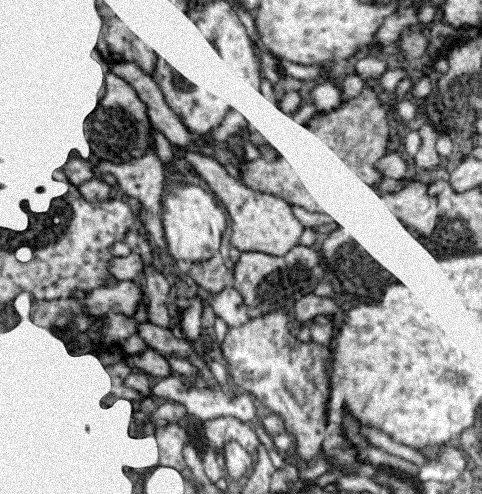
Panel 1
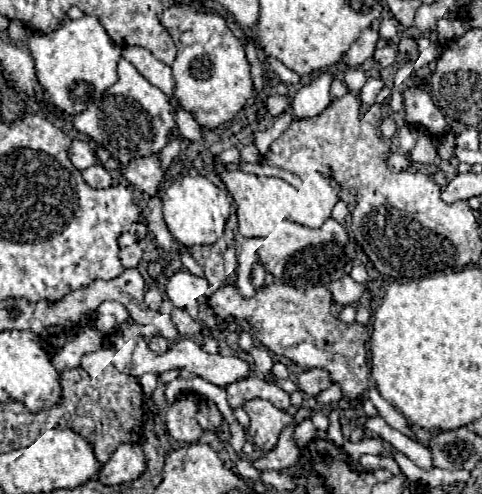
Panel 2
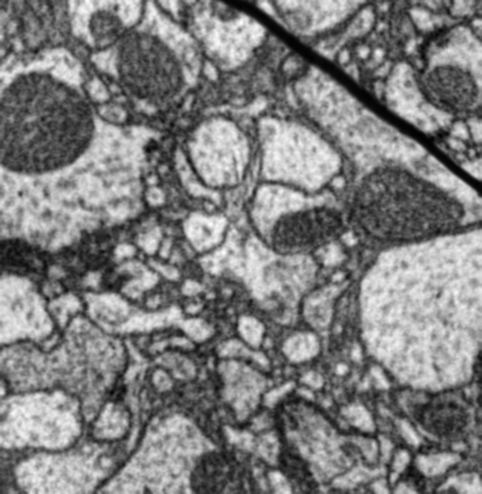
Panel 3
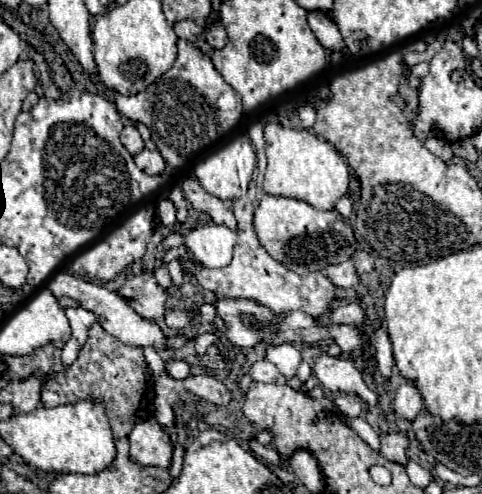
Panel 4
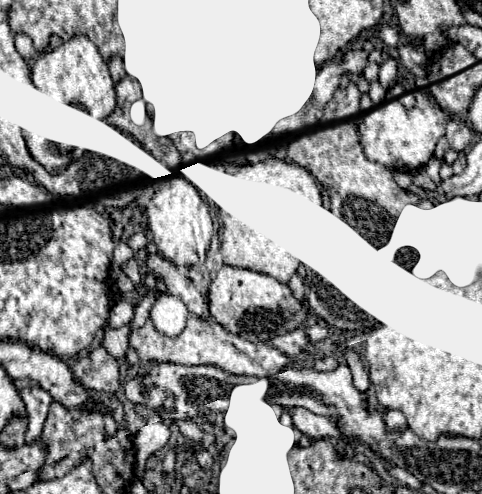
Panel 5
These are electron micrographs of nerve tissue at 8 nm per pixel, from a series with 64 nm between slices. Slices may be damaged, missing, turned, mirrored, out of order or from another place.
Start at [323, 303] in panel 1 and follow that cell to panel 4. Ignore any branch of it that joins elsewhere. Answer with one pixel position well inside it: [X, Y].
[342, 276]

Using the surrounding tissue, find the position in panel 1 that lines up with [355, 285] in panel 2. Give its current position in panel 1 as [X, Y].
[315, 305]

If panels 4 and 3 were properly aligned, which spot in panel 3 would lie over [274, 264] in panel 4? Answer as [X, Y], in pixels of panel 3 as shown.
[259, 245]

